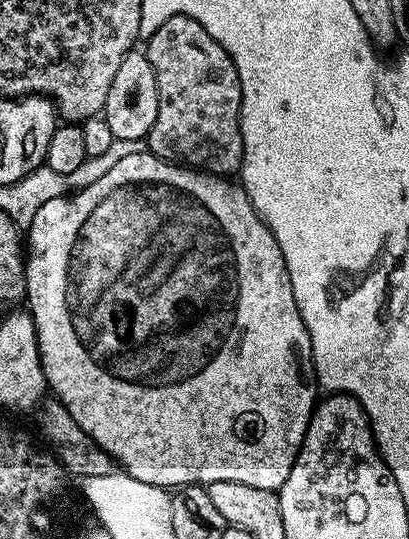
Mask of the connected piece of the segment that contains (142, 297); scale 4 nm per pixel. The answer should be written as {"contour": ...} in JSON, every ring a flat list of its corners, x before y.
{"contour":[[148,151,119,159,99,183,91,183,91,187,70,197,51,199,51,203,43,203,43,207,35,211,35,219,27,230,25,292,27,305,29,301,27,309,37,328,41,366,52,396,64,403,71,419,75,419,124,472,140,483,164,487,247,483,247,487,280,491,283,483,287,483,315,408,311,335,303,323,303,315,299,315,283,251,279,251,275,235,265,226,265,220,257,214,236,180,172,165]]}

